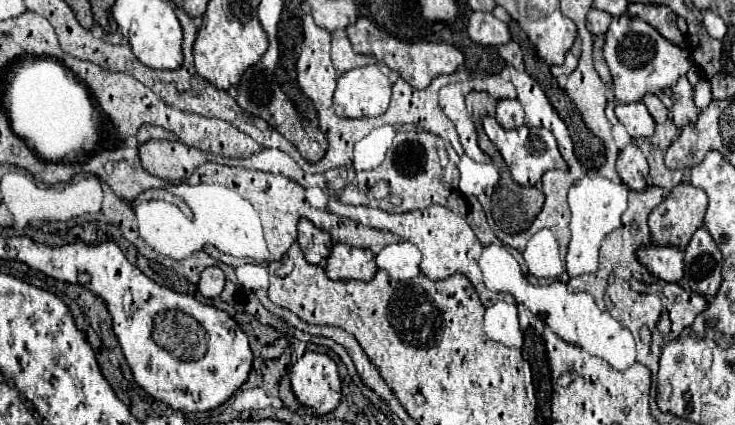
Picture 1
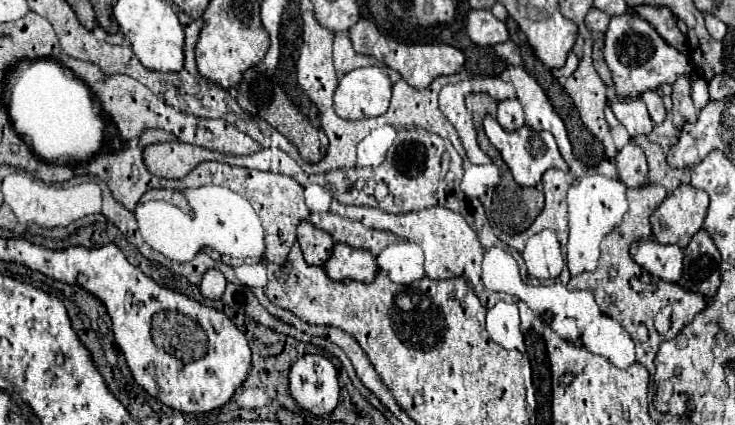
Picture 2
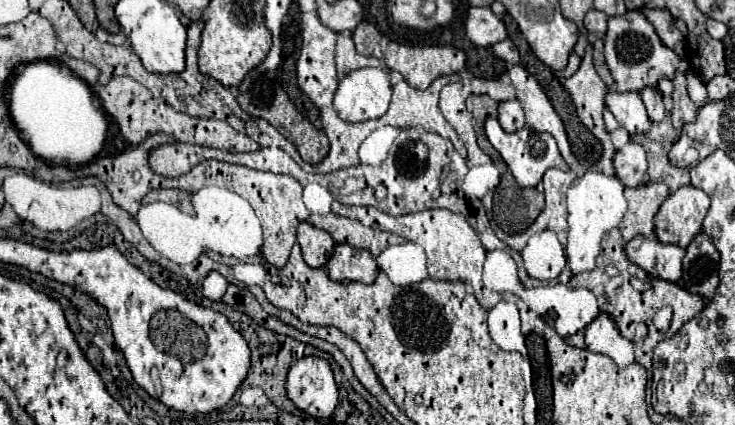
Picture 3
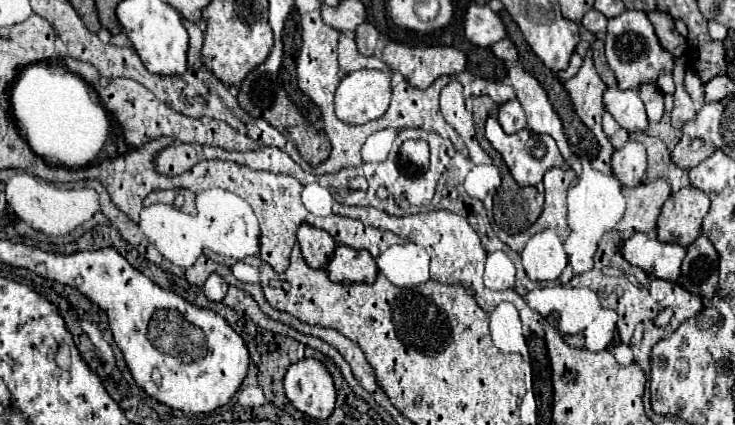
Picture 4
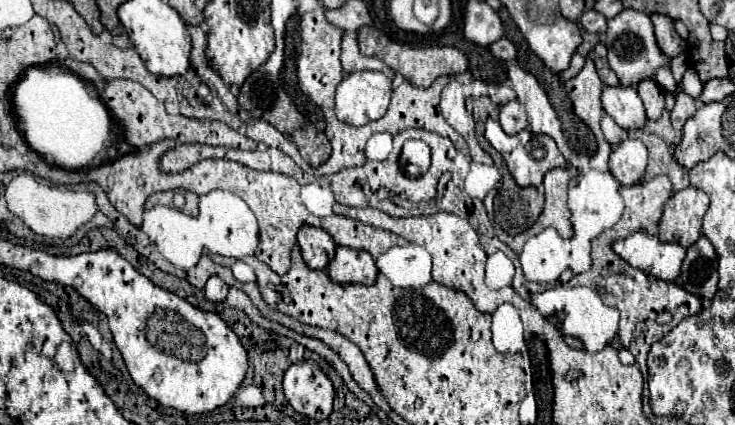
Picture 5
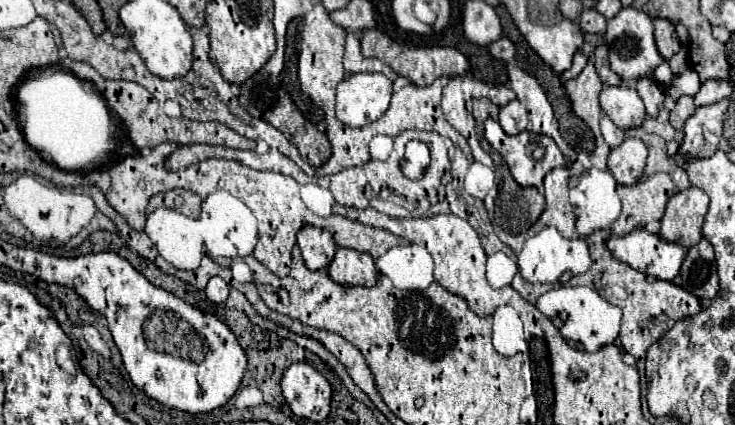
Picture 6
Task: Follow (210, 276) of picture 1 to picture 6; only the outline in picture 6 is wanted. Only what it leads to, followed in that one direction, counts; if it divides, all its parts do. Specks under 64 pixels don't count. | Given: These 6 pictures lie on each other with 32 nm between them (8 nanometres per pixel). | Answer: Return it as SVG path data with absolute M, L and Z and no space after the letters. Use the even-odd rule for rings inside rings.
M218 276L210 278L210 282L206 286L206 296L208 296L210 302L222 304L222 302L226 302L228 294L230 294L230 286L222 278L218 278Z

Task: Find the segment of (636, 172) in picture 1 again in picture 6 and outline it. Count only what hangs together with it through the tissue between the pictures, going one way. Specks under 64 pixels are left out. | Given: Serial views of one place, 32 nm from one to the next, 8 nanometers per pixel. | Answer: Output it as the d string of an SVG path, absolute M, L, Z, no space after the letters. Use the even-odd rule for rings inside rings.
M626 138L618 148L610 150L608 170L618 184L634 184L646 164L646 146L638 138Z

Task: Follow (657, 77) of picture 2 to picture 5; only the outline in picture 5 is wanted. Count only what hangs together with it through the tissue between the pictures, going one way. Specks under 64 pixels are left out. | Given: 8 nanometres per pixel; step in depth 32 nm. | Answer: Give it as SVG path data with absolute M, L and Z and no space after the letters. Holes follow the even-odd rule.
M626 8L616 18L608 20L604 44L608 46L610 68L616 72L616 76L620 76L622 86L634 86L640 80L654 78L656 70L660 66L668 64L668 58L660 52L660 48L656 44L652 20L644 12L638 12L638 10L632 10L632 8Z

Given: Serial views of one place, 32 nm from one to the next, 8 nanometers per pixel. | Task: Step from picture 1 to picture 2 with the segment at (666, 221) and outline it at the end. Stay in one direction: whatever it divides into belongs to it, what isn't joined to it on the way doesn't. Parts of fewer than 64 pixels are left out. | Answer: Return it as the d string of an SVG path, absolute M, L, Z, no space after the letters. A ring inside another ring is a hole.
M678 186L652 214L652 232L656 242L686 248L692 236L702 228L708 204L710 200L704 190Z

